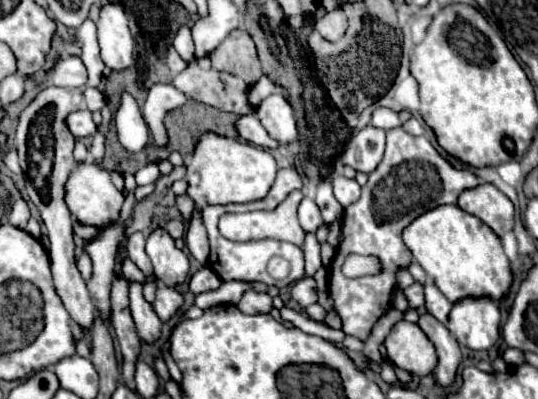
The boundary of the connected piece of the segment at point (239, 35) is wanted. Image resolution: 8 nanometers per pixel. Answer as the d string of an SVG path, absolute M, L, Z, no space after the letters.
M233 30L211 54L211 66L221 72L229 72L233 76L239 76L249 86L257 82L257 78L263 74L261 64L257 60L255 44L251 36L243 30Z

